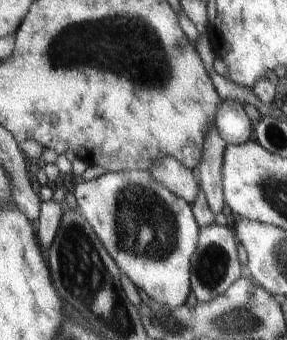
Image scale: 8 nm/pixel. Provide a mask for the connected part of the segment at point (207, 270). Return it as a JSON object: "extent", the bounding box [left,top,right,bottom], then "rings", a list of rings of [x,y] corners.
{"extent":[192,225,243,303],"rings":[[[211,225],[200,229],[200,243],[196,255],[192,258],[192,291],[198,303],[207,303],[217,299],[229,290],[229,287],[241,279],[243,267],[239,263],[239,241],[232,227]]]}

